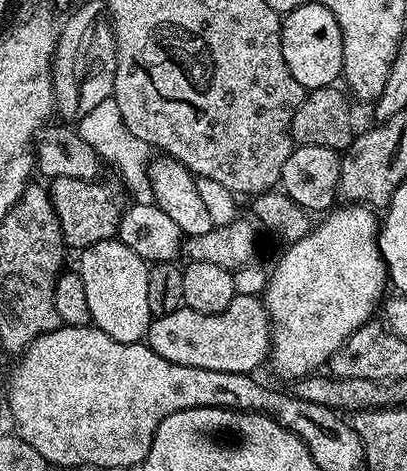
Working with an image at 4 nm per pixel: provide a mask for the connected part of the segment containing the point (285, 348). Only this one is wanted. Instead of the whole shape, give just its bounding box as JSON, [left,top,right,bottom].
[261,205,389,381]

